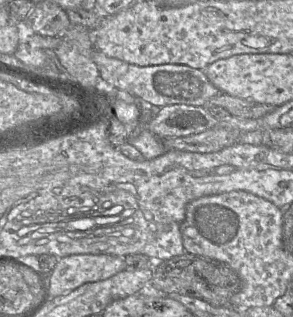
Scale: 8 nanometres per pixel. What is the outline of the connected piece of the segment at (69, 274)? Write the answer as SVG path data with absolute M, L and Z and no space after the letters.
M73 254L58 259L50 273L48 300L79 286L108 279L126 269L124 257L110 254Z

